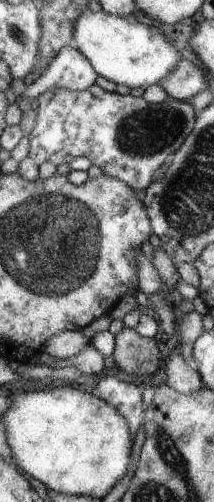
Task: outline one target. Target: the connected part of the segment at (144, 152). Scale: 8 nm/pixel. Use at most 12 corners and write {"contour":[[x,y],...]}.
{"contour":[[49,88],[29,158],[85,157],[146,190],[195,124],[190,102]]}

